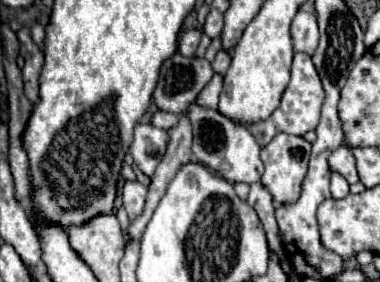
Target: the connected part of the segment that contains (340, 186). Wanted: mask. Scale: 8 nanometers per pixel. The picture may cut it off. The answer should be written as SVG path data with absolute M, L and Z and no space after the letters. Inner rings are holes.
M331 174L331 194L333 198L345 198L349 194L349 184L341 174Z

